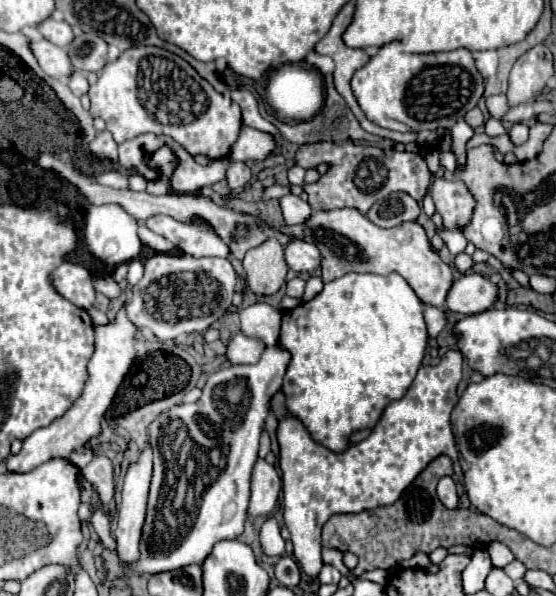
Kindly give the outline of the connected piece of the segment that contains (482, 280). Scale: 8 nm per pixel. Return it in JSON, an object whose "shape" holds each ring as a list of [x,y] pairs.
{"shape":[[[462,274],[454,280],[454,286],[448,294],[446,308],[456,314],[478,314],[494,306],[498,300],[498,286],[492,284],[482,274]]]}

